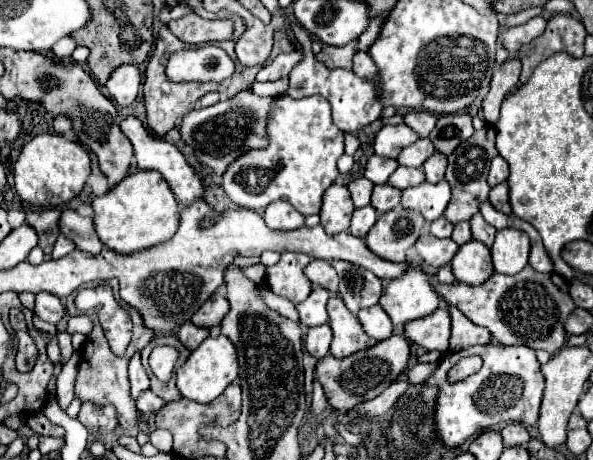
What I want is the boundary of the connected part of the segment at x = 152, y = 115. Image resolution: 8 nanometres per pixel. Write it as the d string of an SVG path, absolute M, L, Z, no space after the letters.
M161 28L159 30L159 36L157 36L157 42L155 42L155 52L153 56L149 58L147 62L147 70L145 70L145 84L143 84L143 96L145 96L145 110L147 110L147 124L155 130L157 136L165 136L171 128L177 126L177 120L183 118L189 110L193 110L195 102L207 94L207 92L217 92L219 90L219 84L217 82L205 82L205 84L199 84L199 82L187 82L187 84L175 84L175 82L169 82L167 76L165 76L165 64L171 56L171 52L175 50L183 50L187 46L186 43L181 42L169 28Z

